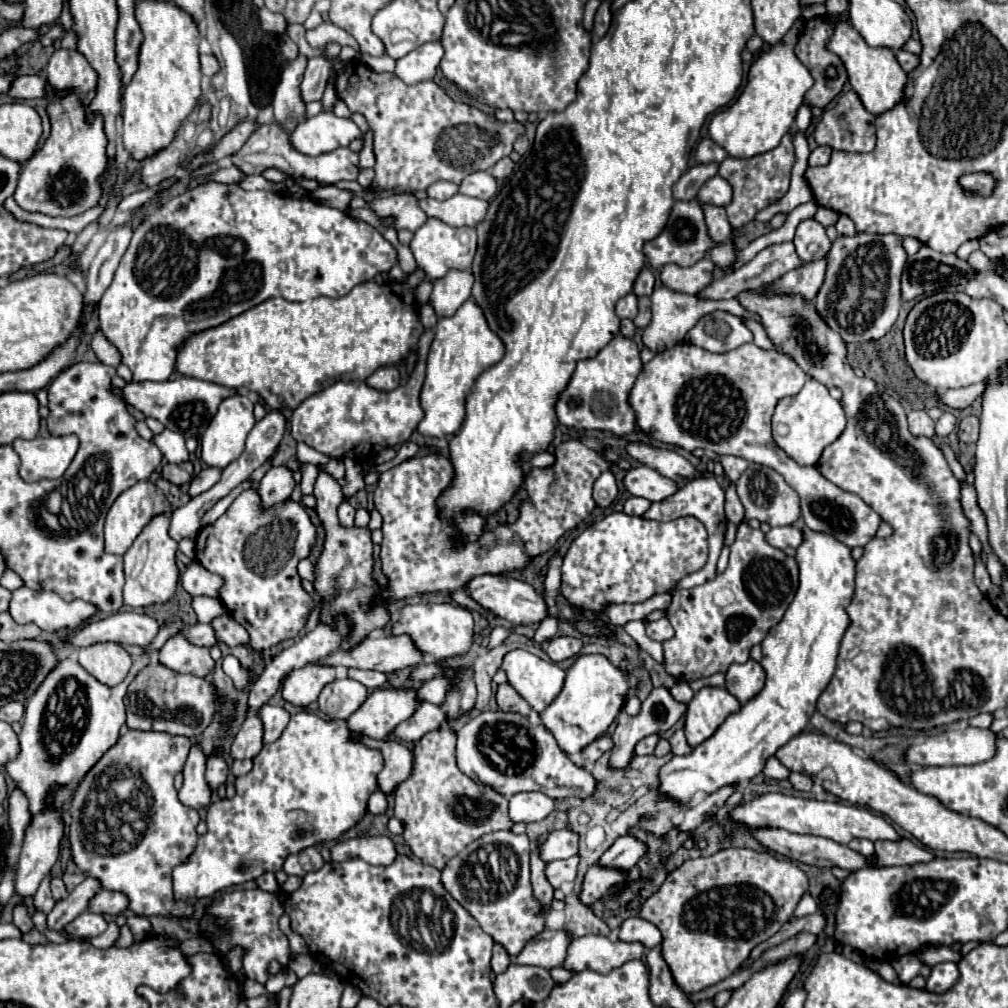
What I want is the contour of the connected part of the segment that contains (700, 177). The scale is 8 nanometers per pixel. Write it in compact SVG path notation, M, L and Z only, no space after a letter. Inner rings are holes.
M710 162L710 164L696 164L690 170L686 170L678 182L674 184L674 198L676 200L694 200L698 196L700 186L718 174L718 164Z

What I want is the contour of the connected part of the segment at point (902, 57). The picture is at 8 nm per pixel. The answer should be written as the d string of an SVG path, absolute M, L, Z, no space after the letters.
M898 50L898 52L896 52L896 58L898 58L900 66L902 66L906 72L912 72L912 70L920 64L920 58L918 58L916 54L906 52L906 50Z

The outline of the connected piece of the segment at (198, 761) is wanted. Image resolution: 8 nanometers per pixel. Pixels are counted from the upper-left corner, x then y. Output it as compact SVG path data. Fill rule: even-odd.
M192 744L188 760L184 764L184 784L178 792L178 798L182 804L196 810L210 806L212 798L212 788L204 778L204 770L206 770L206 756L200 744Z

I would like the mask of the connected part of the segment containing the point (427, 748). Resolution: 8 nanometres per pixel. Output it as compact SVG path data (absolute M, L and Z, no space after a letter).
M434 730L424 734L414 746L414 772L396 788L394 816L404 822L404 840L412 852L438 870L464 850L470 842L496 830L510 830L508 798L486 784L478 784L462 774L454 756L454 732Z

